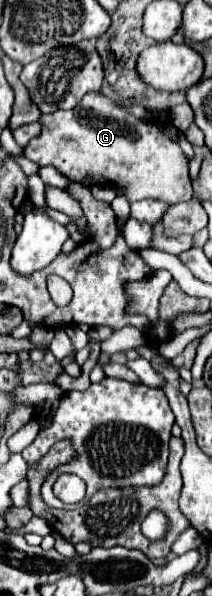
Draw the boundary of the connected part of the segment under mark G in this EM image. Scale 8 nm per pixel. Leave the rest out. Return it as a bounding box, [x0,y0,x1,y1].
[24,92,193,206]

